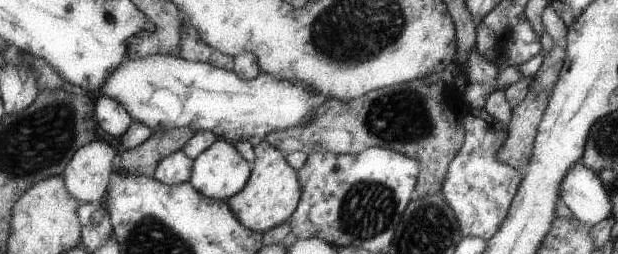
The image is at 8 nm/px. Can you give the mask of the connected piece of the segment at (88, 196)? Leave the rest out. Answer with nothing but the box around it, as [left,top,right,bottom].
[62,139,115,204]

